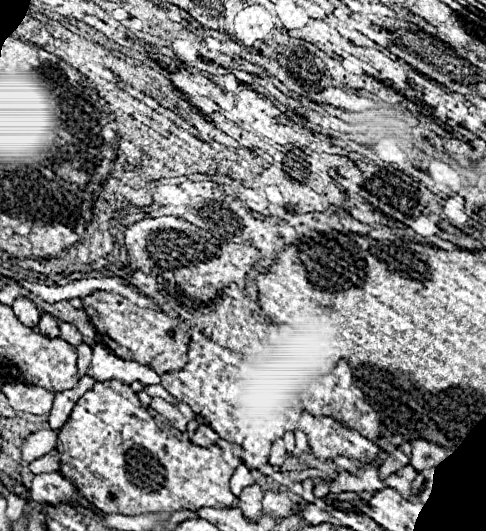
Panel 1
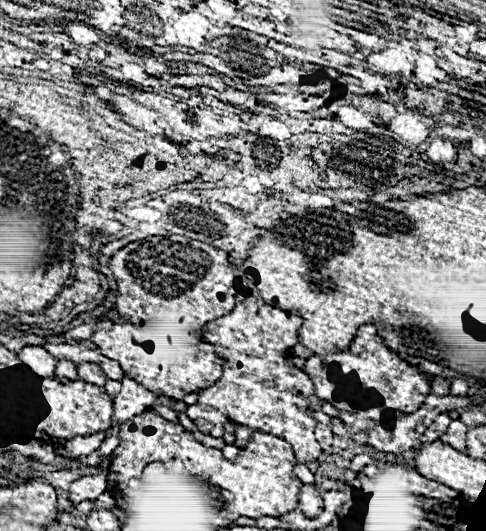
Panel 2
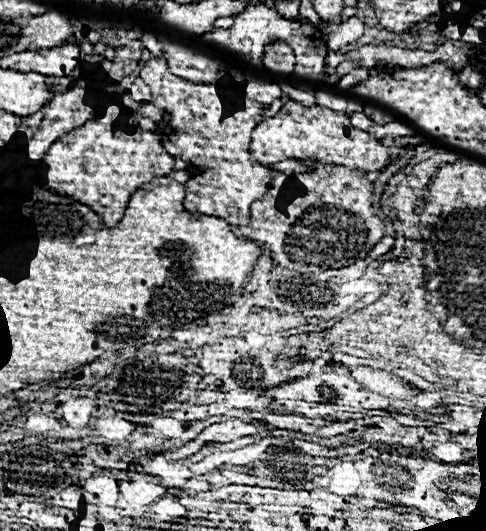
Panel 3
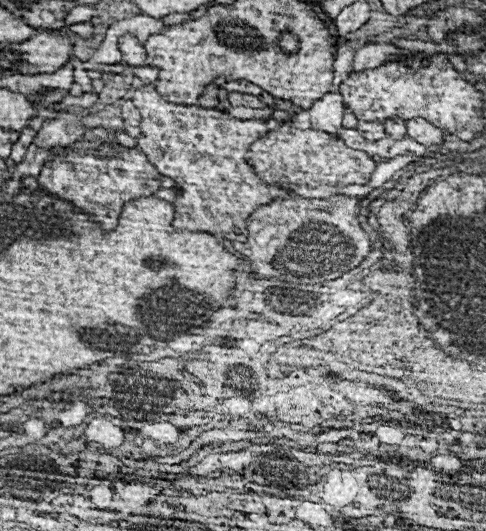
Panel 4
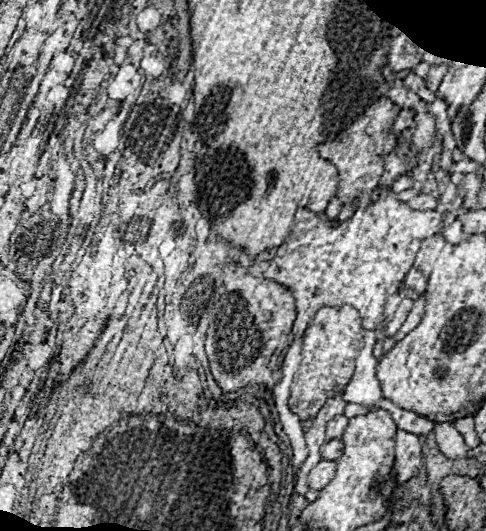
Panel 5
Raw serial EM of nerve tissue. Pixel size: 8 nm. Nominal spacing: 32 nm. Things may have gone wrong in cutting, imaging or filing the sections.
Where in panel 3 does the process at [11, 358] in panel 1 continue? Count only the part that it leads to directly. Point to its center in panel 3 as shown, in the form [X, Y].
[430, 102]

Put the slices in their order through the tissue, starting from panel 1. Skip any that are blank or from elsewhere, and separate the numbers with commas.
1, 5, 4, 2, 3

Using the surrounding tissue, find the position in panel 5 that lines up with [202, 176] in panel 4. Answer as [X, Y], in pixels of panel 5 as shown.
[341, 252]

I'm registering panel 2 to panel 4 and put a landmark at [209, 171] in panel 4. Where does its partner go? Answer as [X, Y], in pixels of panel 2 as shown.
[258, 365]

